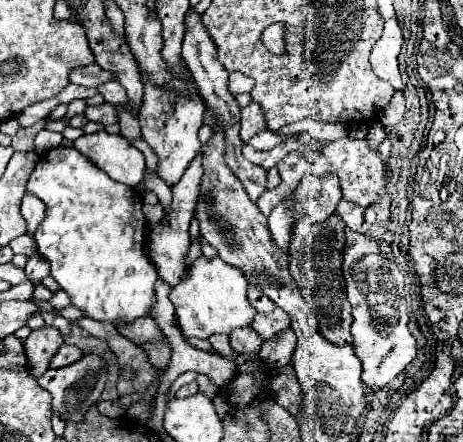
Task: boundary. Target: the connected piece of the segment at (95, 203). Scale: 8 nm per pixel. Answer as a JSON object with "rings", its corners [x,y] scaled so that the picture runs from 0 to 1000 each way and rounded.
{"rings":[[[117,335],[117,357],[104,357],[104,353],[91,353],[56,416],[56,439],[69,439],[78,448],[86,448],[95,462],[99,462],[99,493],[95,502],[86,507],[86,516],[78,520],[73,529],[73,543],[78,543],[78,557],[82,557],[82,575],[108,593],[108,624],[125,638],[125,647],[151,665],[156,674],[156,688],[164,697],[173,697],[186,715],[194,719],[207,719],[207,724],[229,724],[238,733],[246,733],[251,724],[259,729],[289,729],[298,715],[315,715],[333,688],[333,638],[337,638],[337,606],[328,602],[328,593],[320,588],[315,579],[315,493],[307,484],[307,443],[302,434],[294,434],[289,425],[276,425],[268,416],[255,416],[255,412],[242,412],[233,403],[233,394],[225,394],[216,380],[207,380],[190,357],[181,357],[173,344],[164,344],[160,335]]]}

